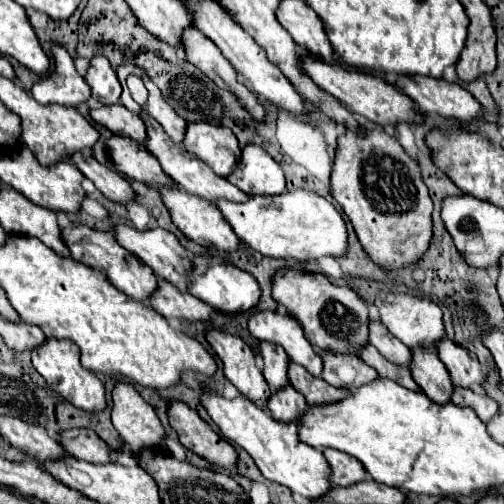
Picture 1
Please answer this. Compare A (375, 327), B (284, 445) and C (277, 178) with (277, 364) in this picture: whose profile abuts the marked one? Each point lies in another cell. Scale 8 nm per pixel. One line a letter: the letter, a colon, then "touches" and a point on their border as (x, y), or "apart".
A: apart
B: apart
C: apart

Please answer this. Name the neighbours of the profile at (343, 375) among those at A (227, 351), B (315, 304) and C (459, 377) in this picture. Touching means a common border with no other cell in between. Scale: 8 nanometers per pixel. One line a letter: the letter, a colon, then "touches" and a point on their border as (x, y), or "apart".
A: apart
B: touches (338, 352)
C: apart

